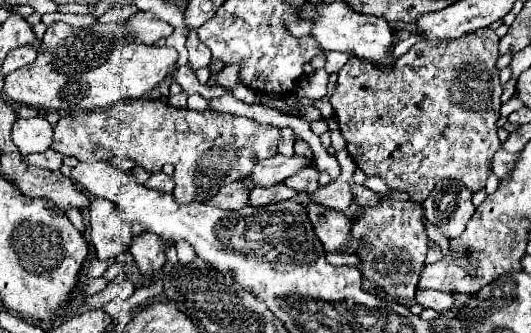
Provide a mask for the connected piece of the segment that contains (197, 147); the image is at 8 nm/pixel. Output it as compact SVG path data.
M134 99L102 111L62 117L54 129L52 149L84 163L112 157L122 161L132 159L136 167L142 167L148 173L156 173L160 171L160 165L170 163L174 165L174 199L178 205L184 205L190 201L212 199L218 187L246 179L258 161L278 153L278 141L278 127L262 125L246 117L216 113L210 107L198 113L172 107L158 99Z

